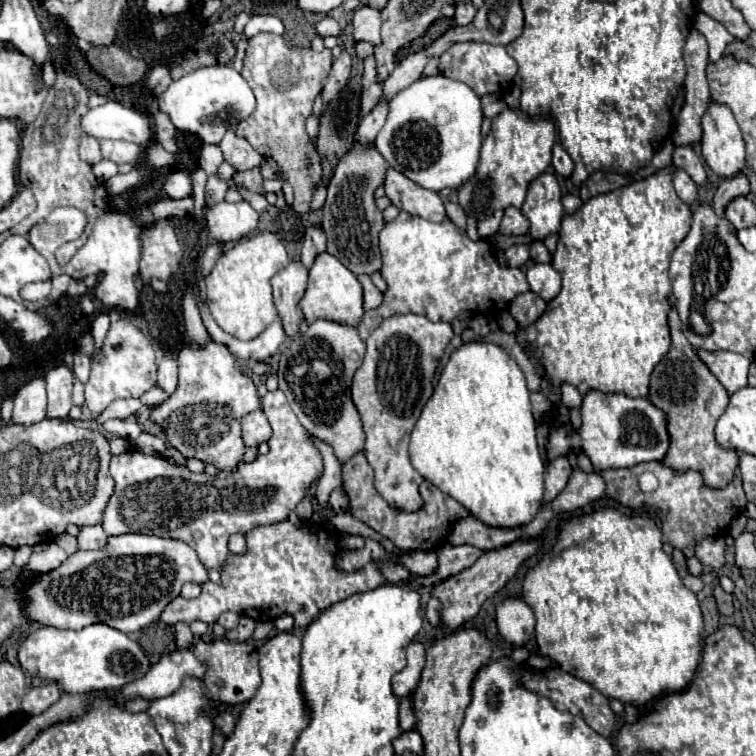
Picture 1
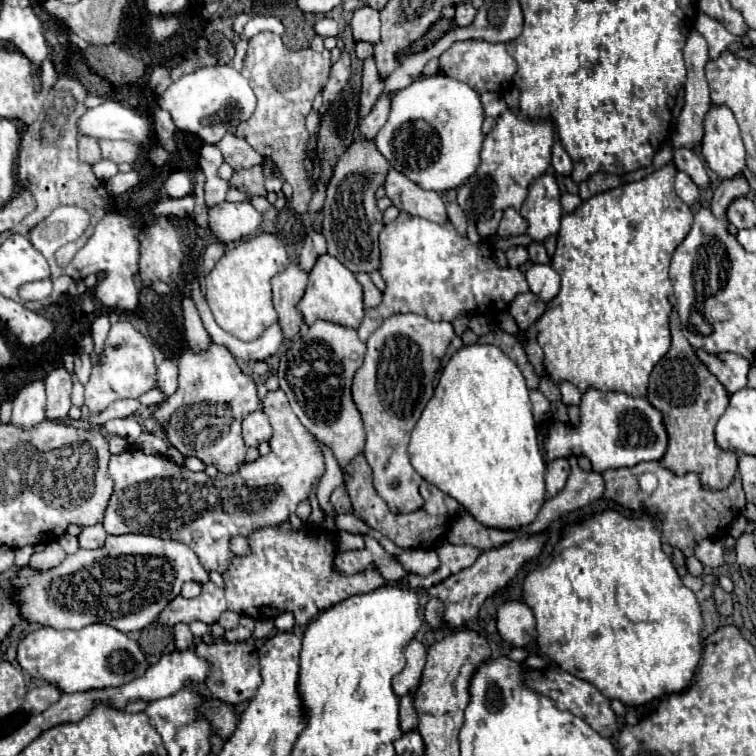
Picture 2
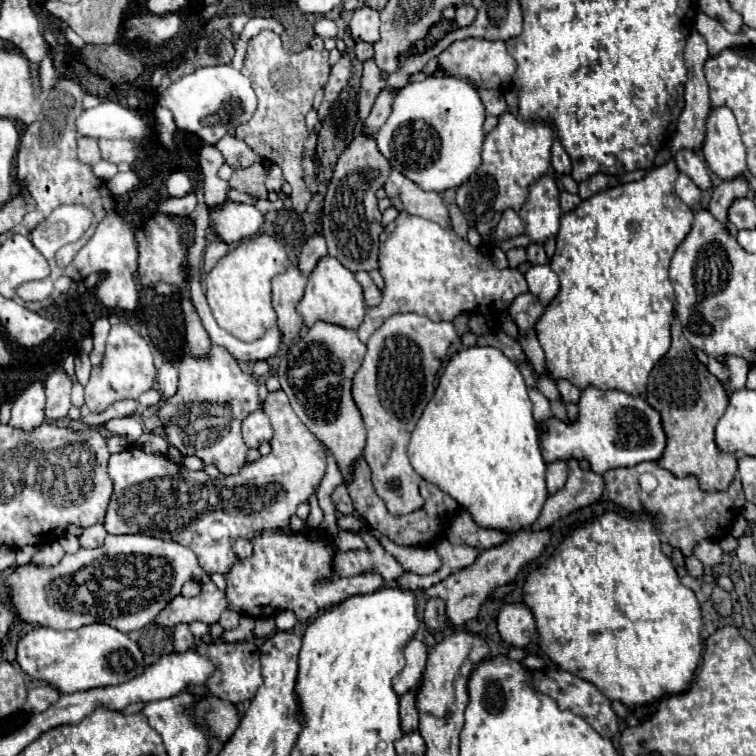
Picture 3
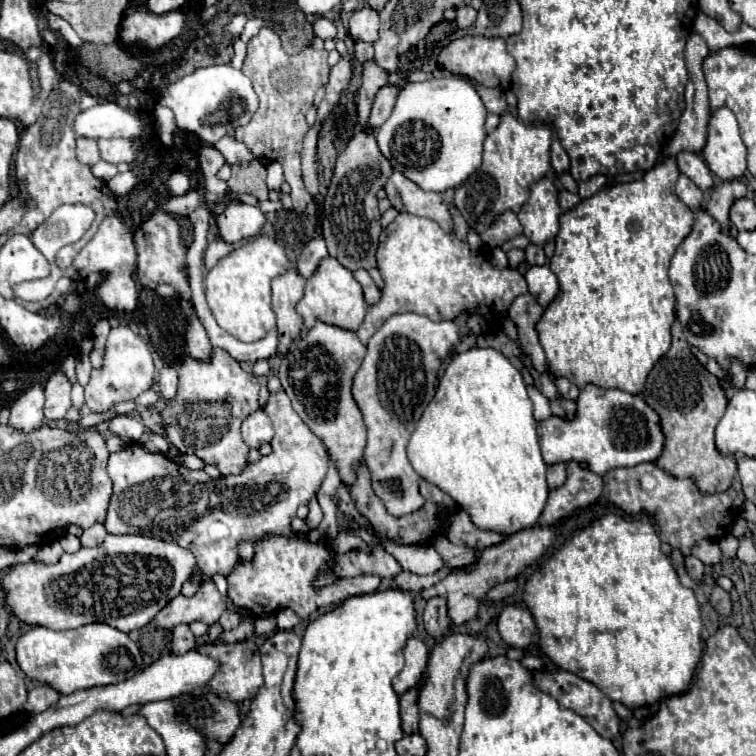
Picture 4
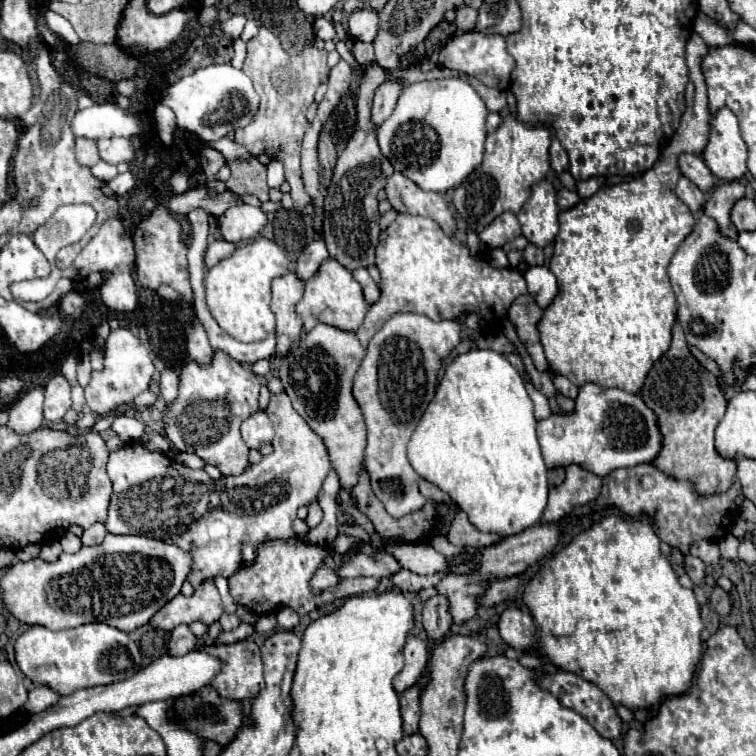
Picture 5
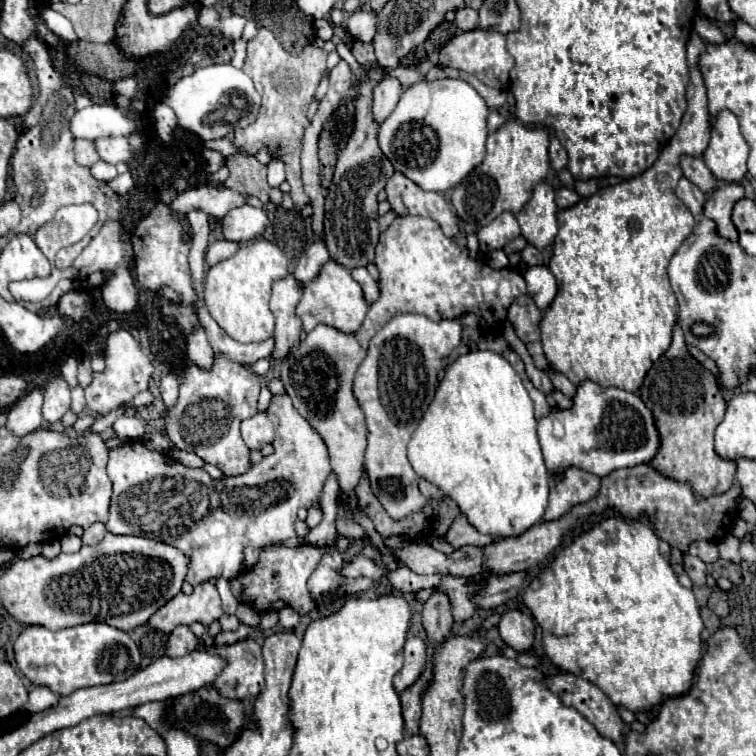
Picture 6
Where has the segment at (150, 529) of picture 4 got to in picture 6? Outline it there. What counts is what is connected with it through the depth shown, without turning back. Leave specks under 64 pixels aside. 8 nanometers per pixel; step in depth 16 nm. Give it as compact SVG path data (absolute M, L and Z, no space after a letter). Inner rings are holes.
M288 394L272 396L272 402L266 410L268 418L276 428L276 438L272 442L274 454L264 456L262 462L252 464L248 472L240 476L226 476L222 480L212 480L202 468L192 470L180 462L170 460L162 452L148 450L142 442L126 442L120 448L110 452L108 460L108 476L114 484L114 494L110 502L110 516L106 522L106 530L112 534L134 534L152 540L160 540L172 544L186 552L192 558L190 572L186 582L198 586L210 578L224 576L226 580L240 572L244 566L244 546L262 548L272 542L286 542L296 546L302 542L294 532L294 520L298 508L310 508L318 504L322 486L326 476L330 474L328 450L322 438L310 428L310 424L296 412Z

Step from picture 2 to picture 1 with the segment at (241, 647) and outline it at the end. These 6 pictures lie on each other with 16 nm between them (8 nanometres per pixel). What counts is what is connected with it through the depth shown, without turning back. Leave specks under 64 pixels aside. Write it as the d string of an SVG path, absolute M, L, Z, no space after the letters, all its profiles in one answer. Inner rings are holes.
M212 638L210 642L198 640L192 646L194 656L206 666L204 686L214 702L222 702L226 706L238 706L248 702L260 686L258 672L258 650L252 640L248 642L230 642L226 638Z

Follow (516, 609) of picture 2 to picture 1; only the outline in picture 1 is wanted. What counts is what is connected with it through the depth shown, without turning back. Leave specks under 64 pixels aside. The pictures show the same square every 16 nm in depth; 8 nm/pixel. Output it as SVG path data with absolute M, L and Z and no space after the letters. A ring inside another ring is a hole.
M504 598L496 606L496 624L502 638L514 646L524 646L534 636L536 616L522 598Z

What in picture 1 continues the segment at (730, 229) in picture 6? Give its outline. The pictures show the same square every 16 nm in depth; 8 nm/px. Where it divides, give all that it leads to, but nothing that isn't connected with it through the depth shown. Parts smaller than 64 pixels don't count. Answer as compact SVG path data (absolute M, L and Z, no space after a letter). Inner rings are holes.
M744 172L732 176L732 178L726 178L718 190L716 190L716 196L714 196L714 202L712 202L712 208L716 208L716 212L720 212L720 216L724 214L724 208L726 204L736 198L736 196L746 196L750 192L750 182L748 182L748 176Z

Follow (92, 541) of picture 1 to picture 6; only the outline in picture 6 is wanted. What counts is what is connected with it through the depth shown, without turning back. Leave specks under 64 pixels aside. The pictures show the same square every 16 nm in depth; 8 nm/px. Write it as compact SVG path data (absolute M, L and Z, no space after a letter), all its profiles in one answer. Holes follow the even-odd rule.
M96 522L96 524L92 524L90 528L86 528L86 530L84 530L82 544L98 544L98 542L104 538L104 534L106 534L106 528L104 528L104 524Z

